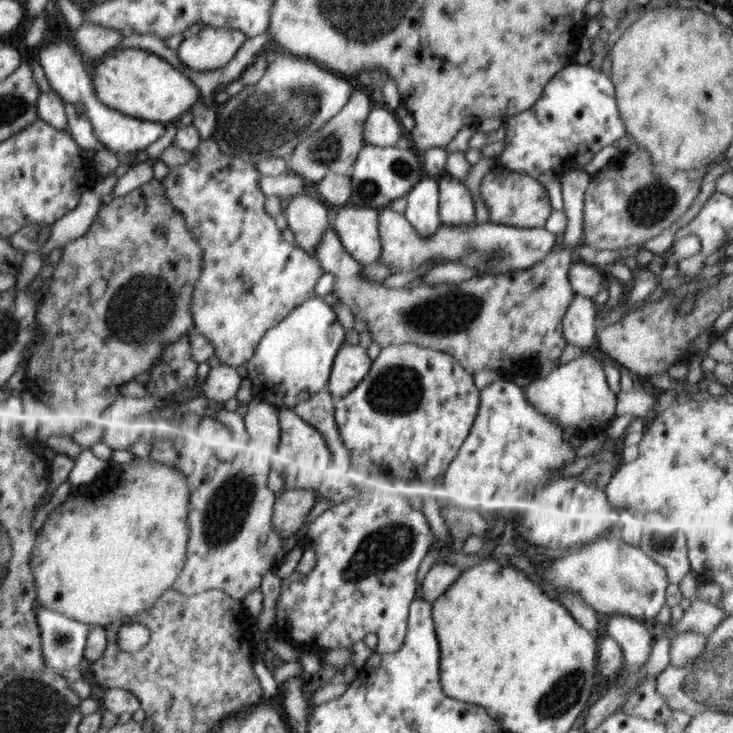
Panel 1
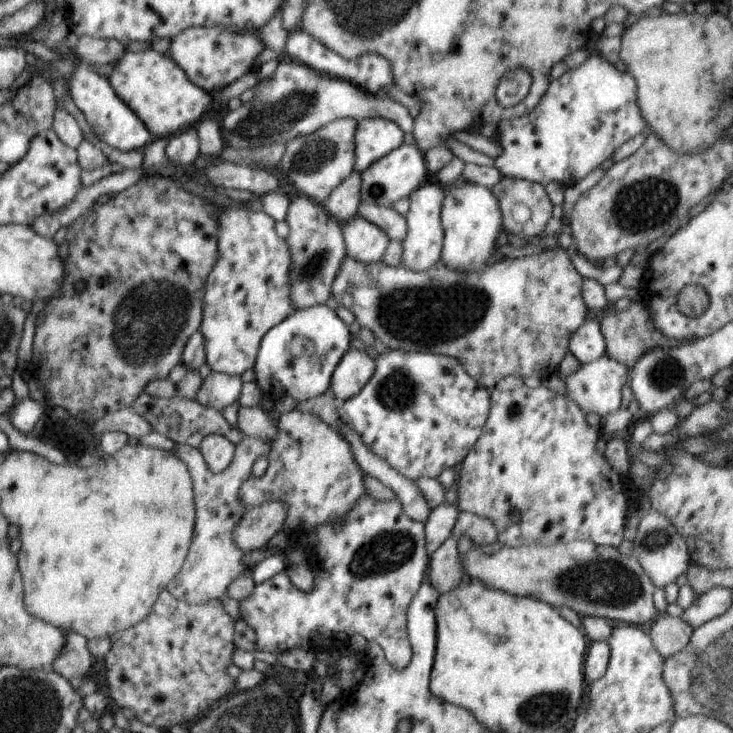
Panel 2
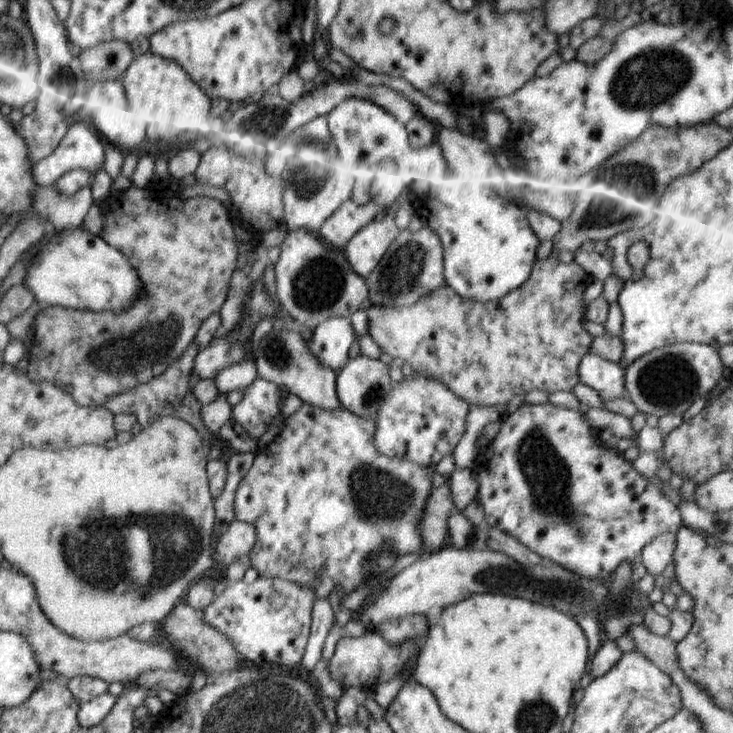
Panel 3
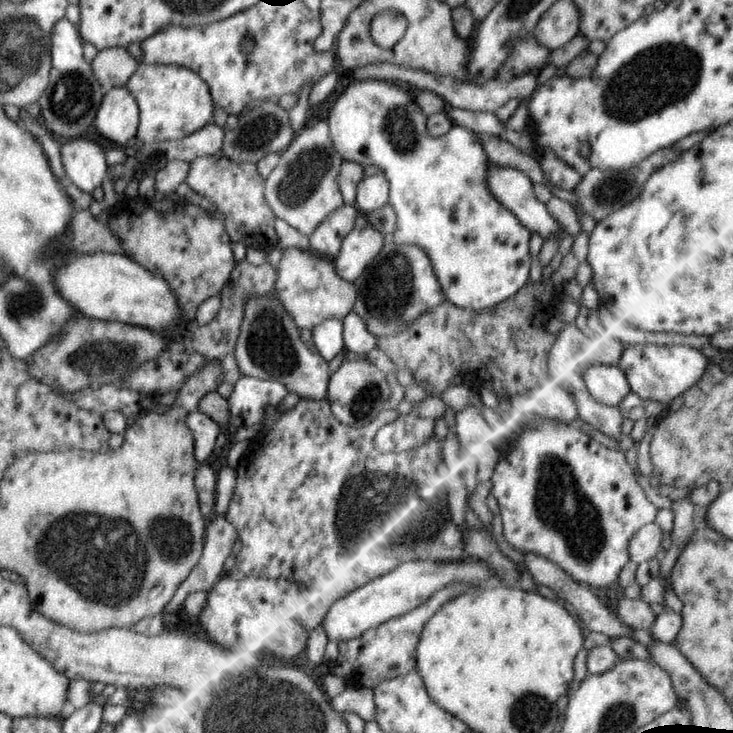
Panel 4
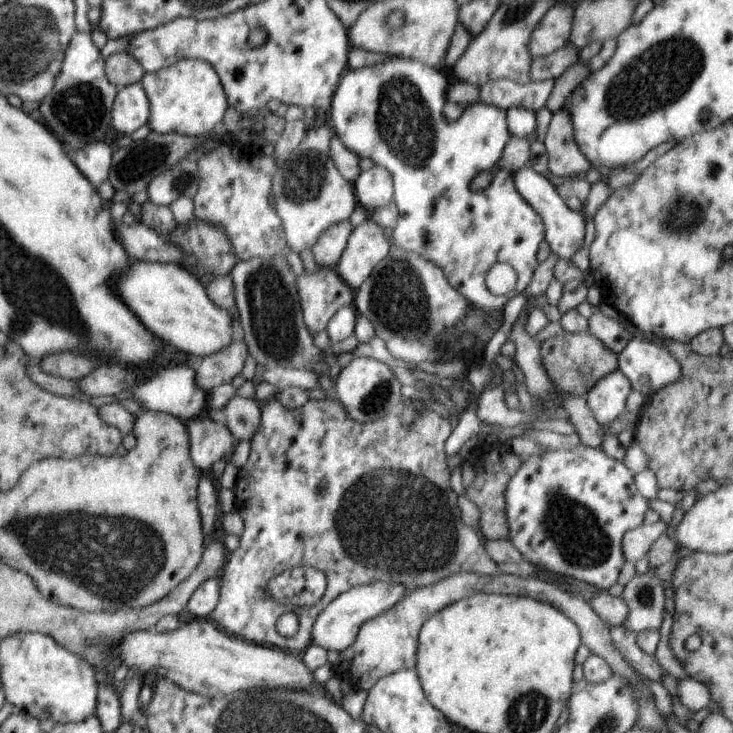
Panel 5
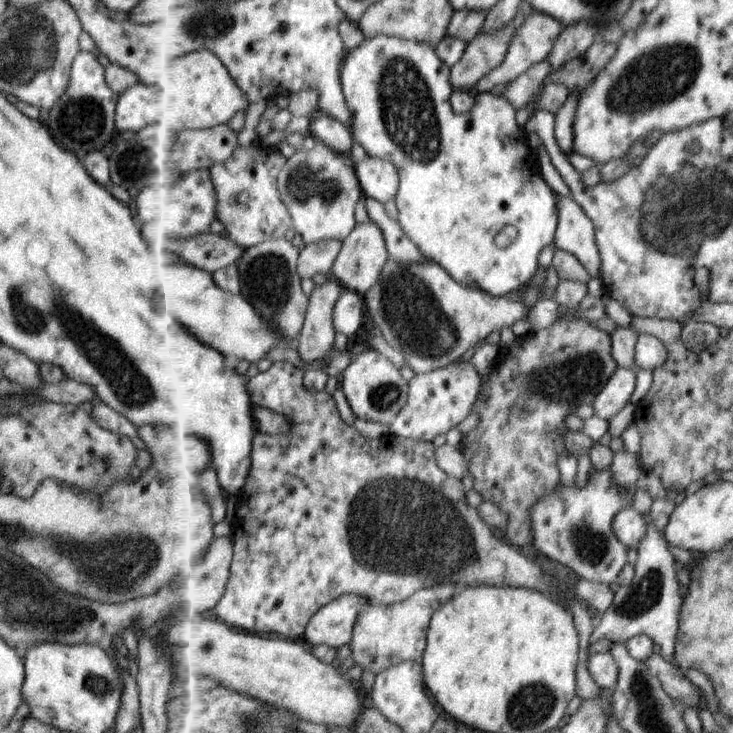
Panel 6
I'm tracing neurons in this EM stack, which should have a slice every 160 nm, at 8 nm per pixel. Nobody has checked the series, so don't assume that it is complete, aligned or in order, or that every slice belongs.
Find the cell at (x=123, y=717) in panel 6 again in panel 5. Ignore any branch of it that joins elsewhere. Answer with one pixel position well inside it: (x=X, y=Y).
(x=10, y=602)

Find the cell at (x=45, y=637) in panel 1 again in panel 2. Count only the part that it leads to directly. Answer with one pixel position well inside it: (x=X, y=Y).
(x=77, y=661)

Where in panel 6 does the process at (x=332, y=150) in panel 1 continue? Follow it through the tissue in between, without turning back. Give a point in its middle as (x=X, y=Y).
(x=321, y=188)

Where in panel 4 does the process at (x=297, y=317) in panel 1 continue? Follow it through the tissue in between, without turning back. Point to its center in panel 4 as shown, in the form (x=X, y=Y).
(x=329, y=338)

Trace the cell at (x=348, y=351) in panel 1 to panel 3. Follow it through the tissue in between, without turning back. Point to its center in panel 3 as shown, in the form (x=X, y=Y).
(x=362, y=385)

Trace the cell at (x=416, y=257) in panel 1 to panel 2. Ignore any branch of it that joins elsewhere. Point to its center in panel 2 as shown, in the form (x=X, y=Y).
(x=394, y=225)

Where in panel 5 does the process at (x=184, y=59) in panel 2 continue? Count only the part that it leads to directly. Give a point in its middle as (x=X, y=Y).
(x=308, y=47)

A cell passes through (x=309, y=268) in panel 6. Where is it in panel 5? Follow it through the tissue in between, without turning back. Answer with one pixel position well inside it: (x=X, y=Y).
(x=330, y=247)

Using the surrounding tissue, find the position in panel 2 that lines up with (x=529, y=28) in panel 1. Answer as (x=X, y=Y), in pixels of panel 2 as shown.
(x=534, y=29)

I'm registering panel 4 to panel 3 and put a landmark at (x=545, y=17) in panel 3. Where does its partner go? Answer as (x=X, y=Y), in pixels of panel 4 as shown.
(x=547, y=23)

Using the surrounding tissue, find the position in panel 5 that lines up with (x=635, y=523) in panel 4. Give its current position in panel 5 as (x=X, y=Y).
(x=631, y=527)

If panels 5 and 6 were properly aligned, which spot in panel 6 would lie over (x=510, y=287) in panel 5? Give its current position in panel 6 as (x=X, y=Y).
(x=510, y=283)

